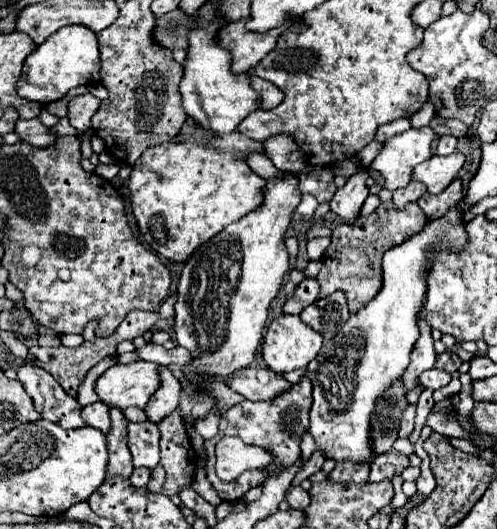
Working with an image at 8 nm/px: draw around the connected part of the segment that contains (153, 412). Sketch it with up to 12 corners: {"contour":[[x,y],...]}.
{"contour":[[160,365],[160,387],[144,409],[148,421],[158,423],[176,409],[180,381]]}

